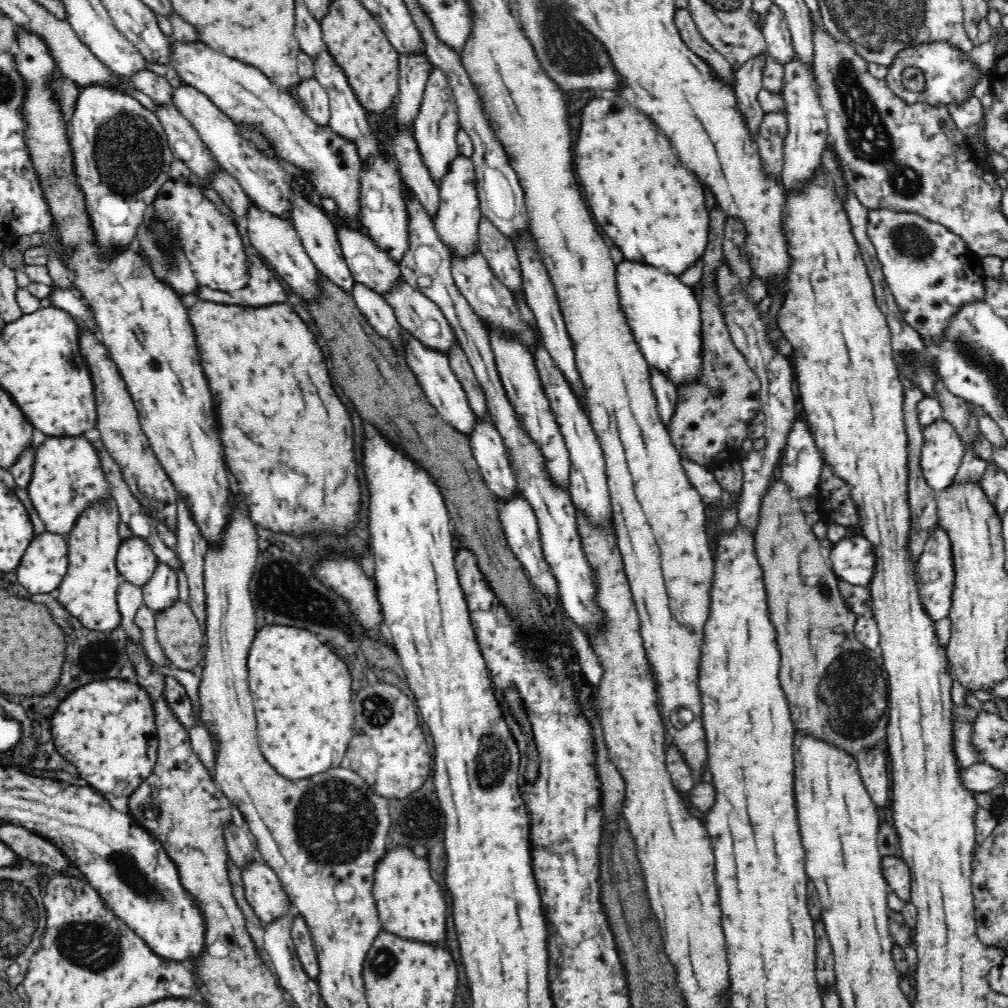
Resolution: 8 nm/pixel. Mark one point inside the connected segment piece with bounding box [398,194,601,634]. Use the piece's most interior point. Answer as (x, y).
(426, 265)

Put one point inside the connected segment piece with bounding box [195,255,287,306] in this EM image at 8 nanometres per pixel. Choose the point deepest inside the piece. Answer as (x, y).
(261, 286)

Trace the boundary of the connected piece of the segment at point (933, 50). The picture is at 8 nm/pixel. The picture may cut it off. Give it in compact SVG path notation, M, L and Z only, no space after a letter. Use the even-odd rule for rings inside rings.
M932 39L920 43L918 46L904 47L893 58L893 61L886 66L888 72L885 80L886 86L894 93L894 96L903 100L905 104L914 105L922 101L935 106L936 108L950 108L950 106L964 106L970 98L975 95L977 87L983 87L987 83L987 73L976 67L974 59L970 57L970 51L956 47L954 43L944 39ZM906 68L920 68L925 77L925 95L910 91L902 83L902 72Z

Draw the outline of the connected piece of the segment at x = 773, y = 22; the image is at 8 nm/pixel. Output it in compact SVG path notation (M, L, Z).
M772 4L765 12L762 33L768 43L769 56L780 63L788 62L795 53L790 27L786 22L786 11L778 4Z

